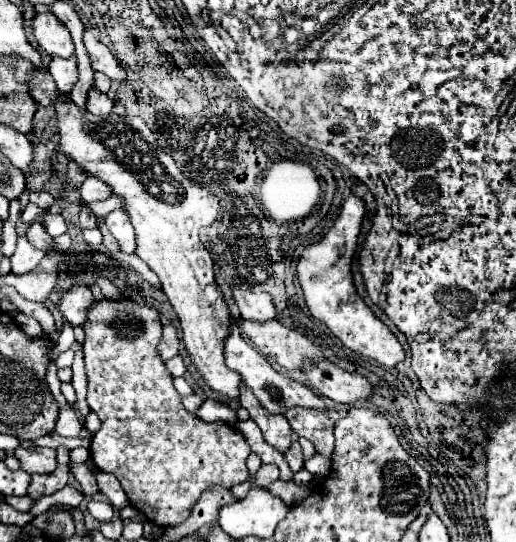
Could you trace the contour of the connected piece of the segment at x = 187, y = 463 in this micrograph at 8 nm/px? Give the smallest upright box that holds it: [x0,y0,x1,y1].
[82,298,250,526]

